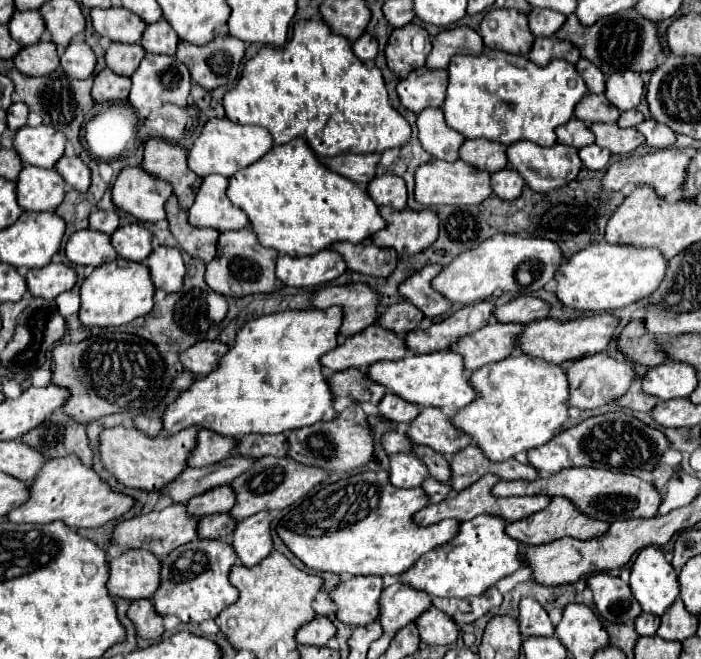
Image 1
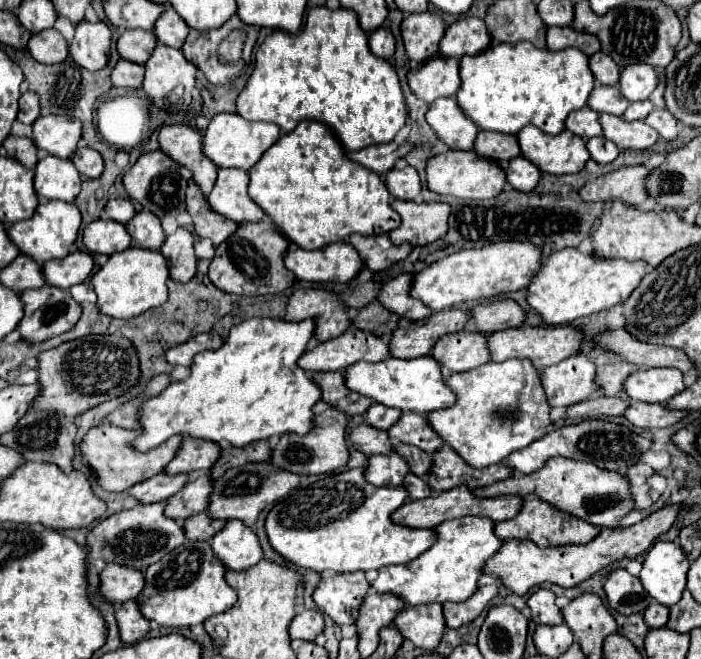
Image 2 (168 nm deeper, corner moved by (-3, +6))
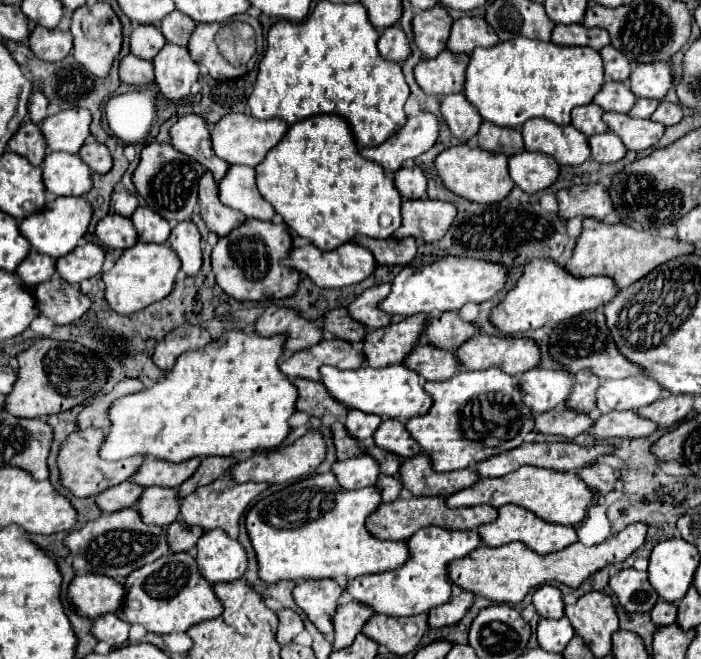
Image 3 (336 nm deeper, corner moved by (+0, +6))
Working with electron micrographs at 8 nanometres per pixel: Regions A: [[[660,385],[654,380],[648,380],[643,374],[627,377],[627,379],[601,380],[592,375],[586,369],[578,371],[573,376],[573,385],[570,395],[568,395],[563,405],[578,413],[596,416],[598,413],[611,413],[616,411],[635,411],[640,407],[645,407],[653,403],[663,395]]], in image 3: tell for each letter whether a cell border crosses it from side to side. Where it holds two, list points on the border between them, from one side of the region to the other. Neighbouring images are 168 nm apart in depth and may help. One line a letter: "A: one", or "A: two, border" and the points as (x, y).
A: two, border (601, 380), (595, 391), (594, 401), (598, 412)

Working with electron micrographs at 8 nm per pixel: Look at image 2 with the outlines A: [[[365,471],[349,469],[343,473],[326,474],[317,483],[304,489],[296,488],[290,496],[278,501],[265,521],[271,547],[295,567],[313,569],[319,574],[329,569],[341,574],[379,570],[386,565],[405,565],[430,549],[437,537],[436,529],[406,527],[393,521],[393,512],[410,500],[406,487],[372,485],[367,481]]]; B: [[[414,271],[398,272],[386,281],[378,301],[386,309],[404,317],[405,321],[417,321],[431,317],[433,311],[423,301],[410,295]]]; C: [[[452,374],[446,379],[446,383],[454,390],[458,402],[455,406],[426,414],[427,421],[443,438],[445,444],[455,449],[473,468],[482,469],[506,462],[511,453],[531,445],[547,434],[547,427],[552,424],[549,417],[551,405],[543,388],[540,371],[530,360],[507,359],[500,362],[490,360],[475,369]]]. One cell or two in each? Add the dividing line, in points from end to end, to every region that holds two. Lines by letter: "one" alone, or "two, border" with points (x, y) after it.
A: one
B: one
C: one

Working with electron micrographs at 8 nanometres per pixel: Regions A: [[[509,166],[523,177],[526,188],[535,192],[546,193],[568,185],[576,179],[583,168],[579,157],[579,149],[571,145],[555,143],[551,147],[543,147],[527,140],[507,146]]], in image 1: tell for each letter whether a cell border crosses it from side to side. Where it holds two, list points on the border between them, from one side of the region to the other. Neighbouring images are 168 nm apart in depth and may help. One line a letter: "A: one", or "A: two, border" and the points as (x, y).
A: one

